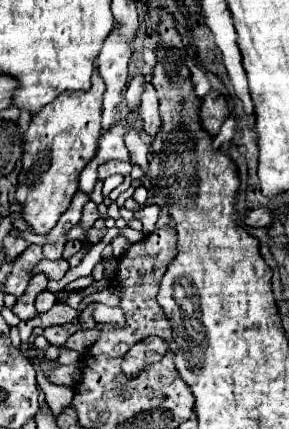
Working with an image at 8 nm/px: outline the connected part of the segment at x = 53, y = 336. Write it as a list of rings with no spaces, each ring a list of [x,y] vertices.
[[[76,318],[74,322],[68,324],[68,328],[66,328],[66,326],[54,326],[54,328],[46,330],[44,336],[46,336],[46,340],[48,340],[50,344],[64,344],[64,342],[68,340],[68,336],[72,336],[78,328],[80,328],[80,324],[78,324],[78,318]]]

